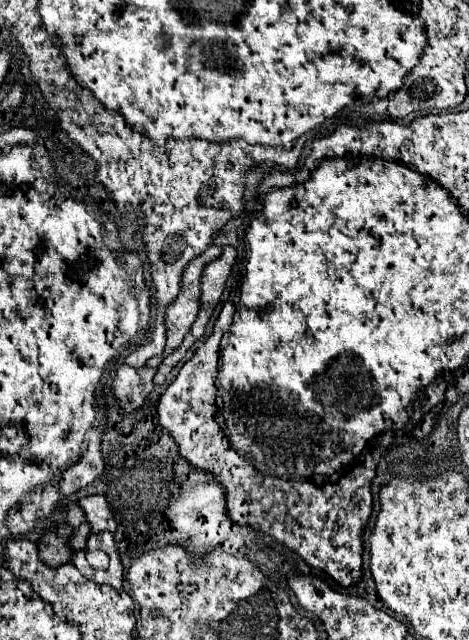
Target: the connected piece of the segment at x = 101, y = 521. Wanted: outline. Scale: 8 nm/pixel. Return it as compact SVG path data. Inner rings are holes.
M89 496L89 498L79 500L79 504L85 510L93 532L105 532L105 530L115 532L117 530L111 506L105 496Z

